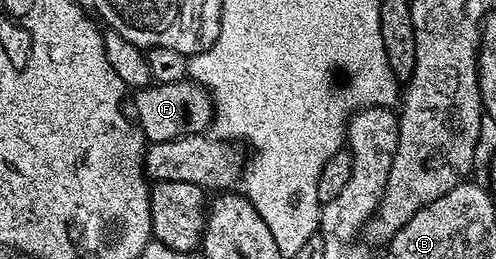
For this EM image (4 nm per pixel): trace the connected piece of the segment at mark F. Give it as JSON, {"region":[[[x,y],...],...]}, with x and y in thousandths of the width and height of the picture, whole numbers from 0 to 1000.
{"region":[[[381,301],[345,324],[304,320],[296,340],[276,344],[268,371],[270,417],[278,429],[278,448],[274,444],[276,475],[284,490],[286,521],[294,529],[302,556],[339,548],[365,525],[395,525],[413,514],[431,475],[431,394],[423,359],[405,324],[393,324]]]}

